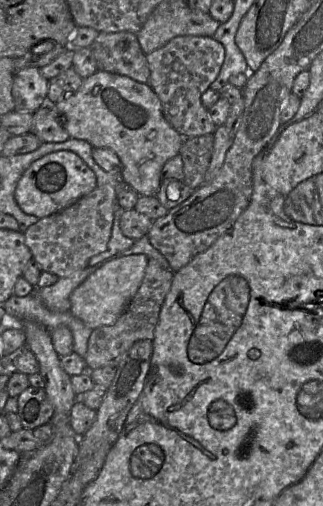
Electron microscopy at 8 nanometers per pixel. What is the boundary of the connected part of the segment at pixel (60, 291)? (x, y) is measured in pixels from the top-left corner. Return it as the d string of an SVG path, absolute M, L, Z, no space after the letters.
M87 266L74 274L61 277L56 283L45 287L36 287L43 304L50 310L66 312L70 308L70 295L91 273L100 266Z

